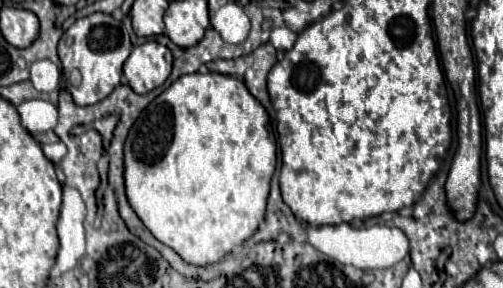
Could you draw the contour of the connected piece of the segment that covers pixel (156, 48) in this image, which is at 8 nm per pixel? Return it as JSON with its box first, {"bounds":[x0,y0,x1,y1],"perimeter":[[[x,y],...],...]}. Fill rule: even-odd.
{"bounds":[123,42,173,94],"perimeter":[[[145,42],[131,50],[123,66],[123,75],[137,94],[147,94],[167,80],[171,74],[171,64],[173,56],[167,46]]]}

